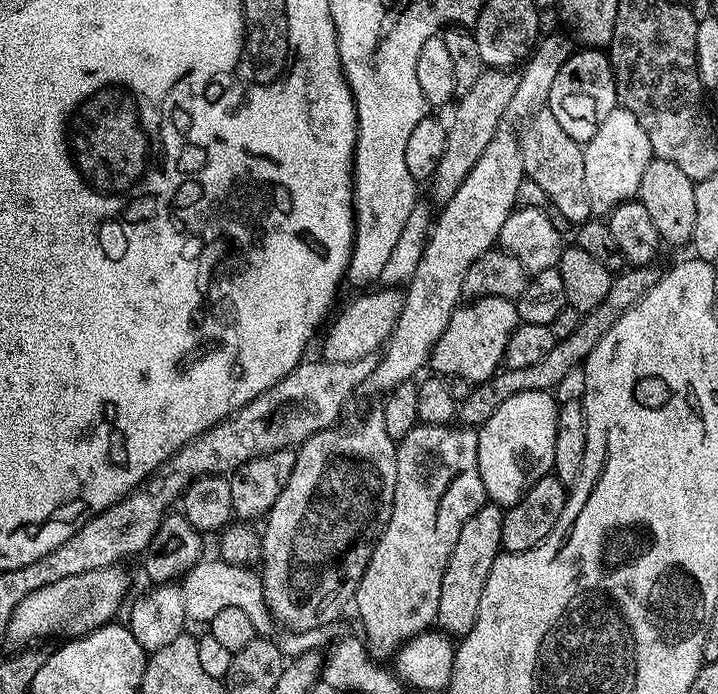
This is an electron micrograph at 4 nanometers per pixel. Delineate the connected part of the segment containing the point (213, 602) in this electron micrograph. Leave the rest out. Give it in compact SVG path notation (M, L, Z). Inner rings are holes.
M201 558L196 565L185 572L182 577L184 589L184 605L186 614L193 621L210 622L214 614L227 610L229 606L235 606L237 610L246 610L250 622L254 622L254 630L258 634L264 634L268 627L273 627L272 615L268 613L266 598L264 597L264 582L259 571L251 567L227 564L219 558Z

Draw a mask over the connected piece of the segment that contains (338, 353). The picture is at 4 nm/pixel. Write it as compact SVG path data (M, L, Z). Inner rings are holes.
M381 287L381 292L368 290L357 300L352 300L340 314L327 325L328 337L324 340L323 359L330 362L355 362L372 353L379 353L388 343L388 335L394 330L402 314L404 297L395 287Z

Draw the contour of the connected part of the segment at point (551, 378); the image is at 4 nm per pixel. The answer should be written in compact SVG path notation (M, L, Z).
M632 266L621 271L613 279L604 301L593 312L587 313L581 319L578 330L574 330L574 334L570 334L570 338L557 340L554 350L550 350L550 354L546 354L546 358L542 358L539 362L534 362L531 366L526 366L522 370L504 368L497 372L495 376L490 377L489 380L485 380L484 383L475 385L470 398L459 401L459 423L464 426L485 424L490 418L490 414L494 414L494 410L498 410L498 406L502 406L502 402L506 402L506 398L510 398L519 392L556 390L556 387L575 368L577 371L583 365L585 358L594 350L594 346L598 346L598 342L602 342L606 330L610 330L610 326L614 326L614 322L618 322L618 318L622 318L622 314L626 314L626 310L633 308L648 293L648 289L656 285L661 275L661 269L656 269L656 266Z

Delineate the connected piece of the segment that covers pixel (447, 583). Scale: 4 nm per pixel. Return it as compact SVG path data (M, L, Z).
M486 502L477 512L470 514L470 518L462 522L462 530L458 530L458 542L454 542L454 550L450 550L450 558L446 562L446 574L442 574L442 595L438 598L436 615L439 631L449 637L463 638L474 630L490 566L494 566L502 551L500 539L504 514L505 509L501 505Z

